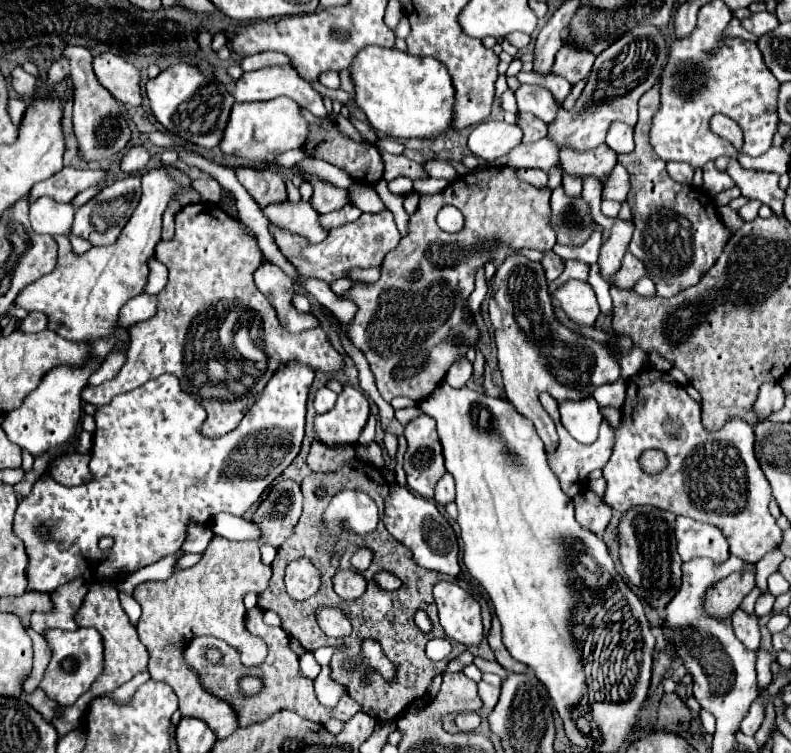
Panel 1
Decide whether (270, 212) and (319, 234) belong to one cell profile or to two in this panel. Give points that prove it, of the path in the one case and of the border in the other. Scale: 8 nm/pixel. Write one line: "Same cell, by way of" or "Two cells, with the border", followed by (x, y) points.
Same cell, by way of (296, 210)

